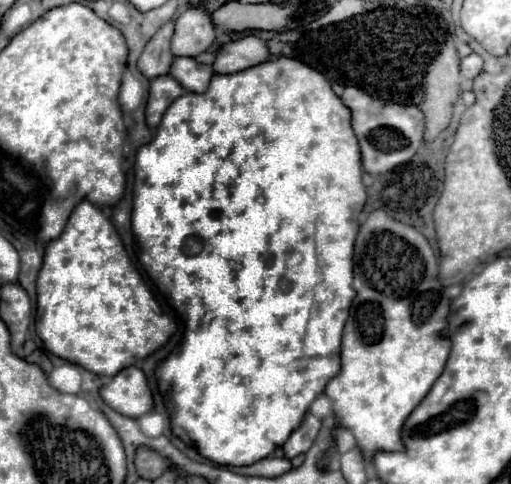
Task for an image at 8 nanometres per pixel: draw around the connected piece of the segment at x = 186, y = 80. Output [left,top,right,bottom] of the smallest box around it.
[170,57,214,91]

